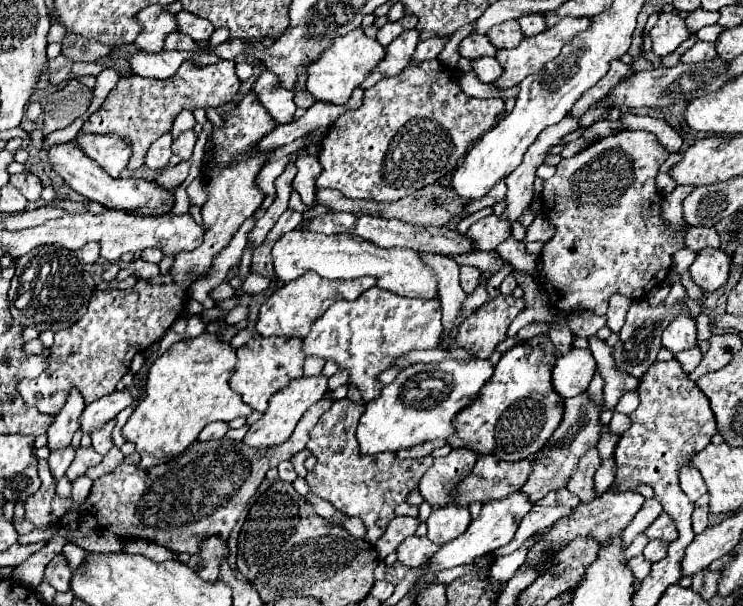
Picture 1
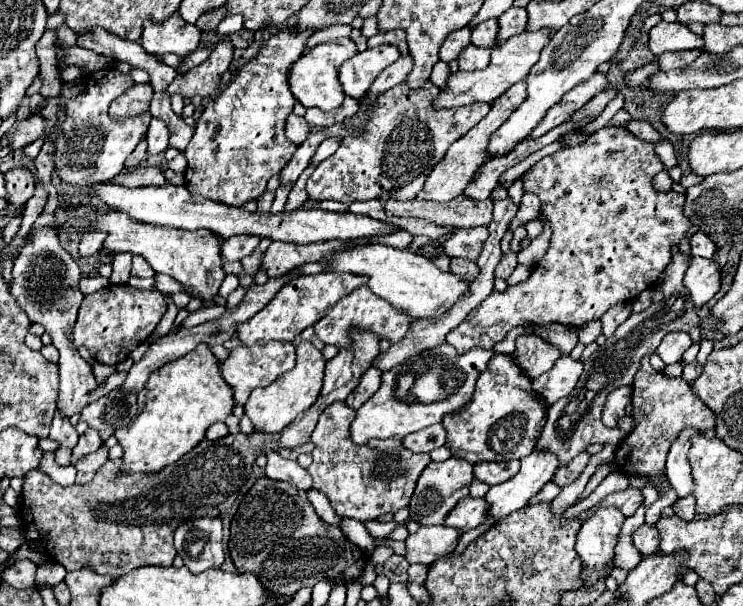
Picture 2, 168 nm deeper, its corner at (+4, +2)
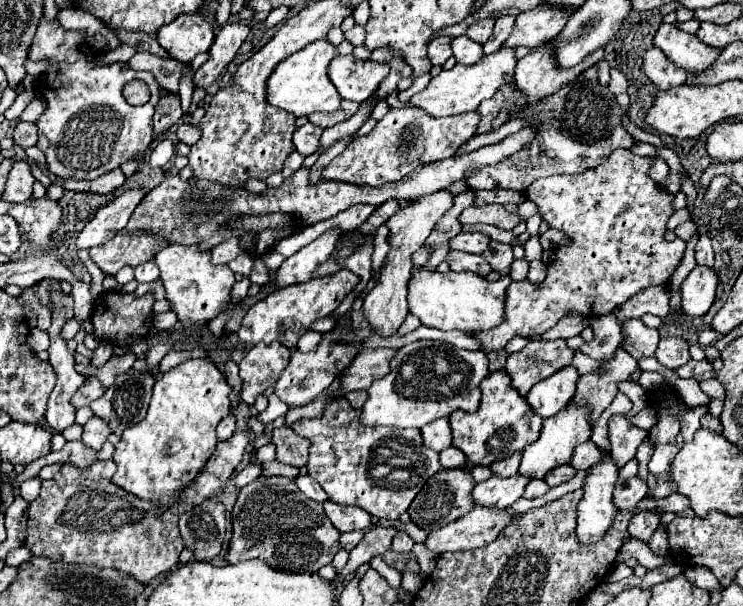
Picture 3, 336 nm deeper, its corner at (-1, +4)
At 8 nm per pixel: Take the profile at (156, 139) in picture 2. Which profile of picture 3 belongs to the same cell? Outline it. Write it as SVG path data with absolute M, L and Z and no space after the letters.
M166 93L158 105L156 105L156 113L154 113L154 133L162 133L166 129L170 129L172 125L176 125L182 117L182 109L180 109L180 97L178 93Z

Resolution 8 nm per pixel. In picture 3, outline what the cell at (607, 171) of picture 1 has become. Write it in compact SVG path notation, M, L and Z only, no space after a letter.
M616 149L610 157L606 157L596 169L586 169L584 173L578 173L578 175L552 175L552 177L544 177L544 179L538 179L534 181L528 189L526 189L526 197L530 201L536 203L536 207L540 209L540 215L542 219L554 227L554 229L560 229L568 235L568 243L564 247L558 247L556 249L556 261L548 267L548 275L544 279L544 283L540 287L532 285L528 279L526 281L520 281L520 283L510 283L508 287L508 303L506 303L506 317L508 321L504 321L504 325L498 325L496 329L490 329L488 333L478 333L476 339L482 341L482 345L486 347L486 351L498 351L498 349L504 349L506 343L520 335L520 337L532 337L532 335L542 335L546 333L550 327L554 327L558 323L558 319L570 311L576 311L584 317L590 317L590 315L606 315L606 313L612 313L616 307L620 307L622 303L626 303L632 295L636 295L638 291L644 291L648 287L664 287L670 283L670 277L672 273L676 271L676 267L680 265L682 257L684 257L684 249L686 249L686 241L664 241L664 233L666 233L666 221L668 217L672 215L672 199L674 195L668 195L668 193L662 193L660 187L648 177L648 169L650 169L650 159L648 157L640 157L640 155L634 155L632 151L628 149Z

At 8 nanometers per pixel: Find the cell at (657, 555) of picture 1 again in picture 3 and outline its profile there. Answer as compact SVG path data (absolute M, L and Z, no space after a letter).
M640 511L640 513L634 513L634 517L630 519L630 523L628 523L628 533L630 533L634 539L648 541L648 539L652 537L652 533L658 529L658 523L660 523L660 517L658 517L656 513Z

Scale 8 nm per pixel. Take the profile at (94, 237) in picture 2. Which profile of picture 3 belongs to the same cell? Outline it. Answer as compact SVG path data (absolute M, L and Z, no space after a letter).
M134 187L134 189L124 191L104 209L100 209L98 215L92 221L88 221L82 233L76 237L76 247L92 249L104 241L110 241L116 233L120 233L126 227L130 215L140 205L144 195L146 195L146 189Z

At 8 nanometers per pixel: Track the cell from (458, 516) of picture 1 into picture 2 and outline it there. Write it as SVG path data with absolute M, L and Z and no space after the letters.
M465 497L445 517L443 525L453 527L461 533L467 533L469 529L475 529L483 521L483 511L487 511L487 503L483 503L483 499Z

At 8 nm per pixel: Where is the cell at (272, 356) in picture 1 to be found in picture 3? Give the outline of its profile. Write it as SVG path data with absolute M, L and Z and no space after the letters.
M276 341L272 345L256 345L256 347L248 349L246 355L244 355L244 359L238 365L240 367L240 377L244 381L242 395L240 395L242 401L246 405L254 405L258 393L264 393L268 387L272 387L276 383L276 379L280 377L280 373L286 369L288 361L290 361L290 349L284 347L280 341Z

